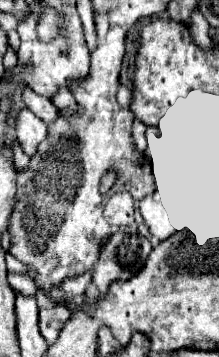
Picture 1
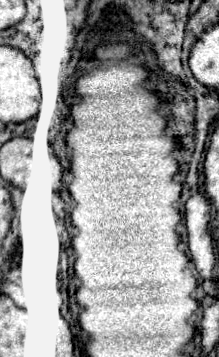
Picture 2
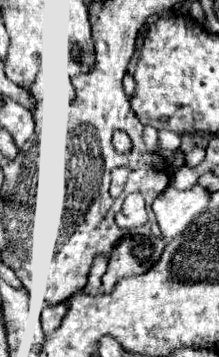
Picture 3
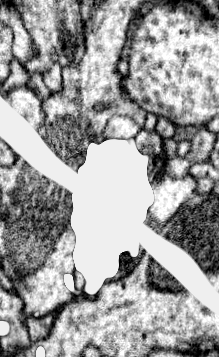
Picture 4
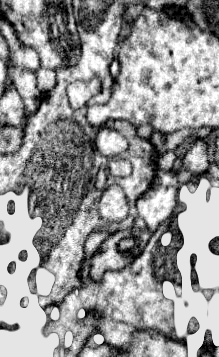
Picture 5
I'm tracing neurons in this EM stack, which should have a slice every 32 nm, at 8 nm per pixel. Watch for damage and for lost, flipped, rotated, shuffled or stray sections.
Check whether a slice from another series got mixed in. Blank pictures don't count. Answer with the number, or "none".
2

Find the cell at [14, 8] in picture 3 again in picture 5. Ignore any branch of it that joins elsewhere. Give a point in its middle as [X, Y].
[39, 2]

